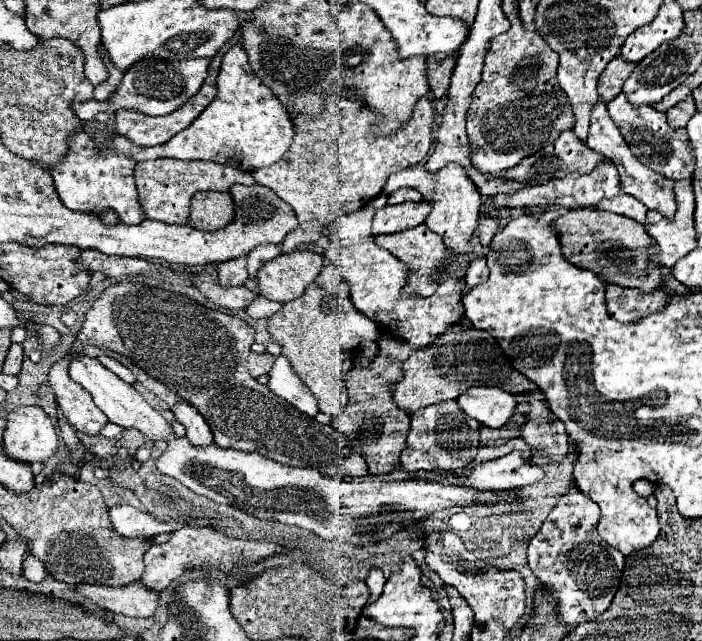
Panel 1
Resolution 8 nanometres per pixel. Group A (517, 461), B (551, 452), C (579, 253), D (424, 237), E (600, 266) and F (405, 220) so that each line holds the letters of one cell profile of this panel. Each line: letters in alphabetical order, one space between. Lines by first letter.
A
B
C E
D
F

